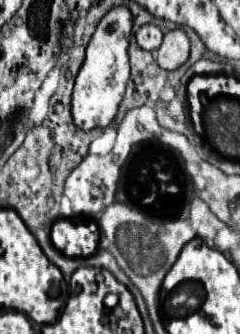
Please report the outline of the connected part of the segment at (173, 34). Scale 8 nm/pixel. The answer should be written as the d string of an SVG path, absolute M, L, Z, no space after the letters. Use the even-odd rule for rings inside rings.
M170 30L164 34L162 46L156 50L156 62L164 70L180 68L190 54L190 40L184 30Z

